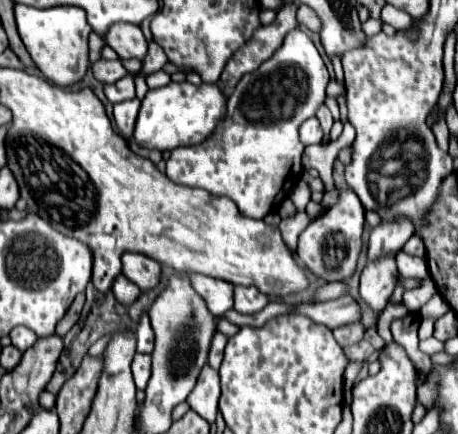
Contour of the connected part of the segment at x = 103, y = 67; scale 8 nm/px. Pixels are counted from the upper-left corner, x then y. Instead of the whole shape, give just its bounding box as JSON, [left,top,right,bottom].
[93,59,127,83]

